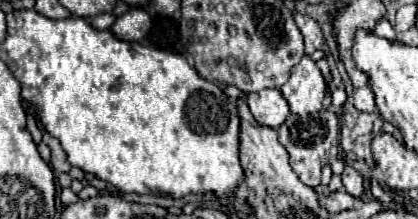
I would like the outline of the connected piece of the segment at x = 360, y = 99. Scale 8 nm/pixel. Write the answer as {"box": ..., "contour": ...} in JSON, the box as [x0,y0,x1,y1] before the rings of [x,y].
{"box":[354,86,376,112],"contour":[[[368,86],[358,88],[358,90],[354,92],[354,106],[356,106],[360,112],[374,112],[374,110],[376,110],[374,96],[372,96],[372,90],[370,90]]]}

